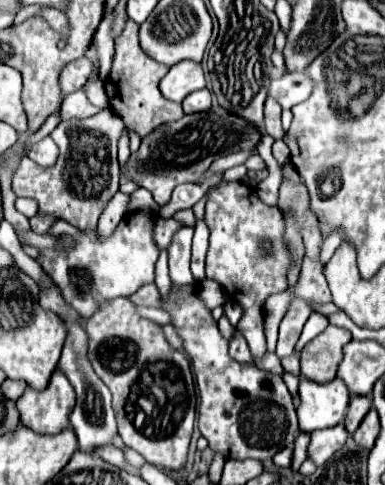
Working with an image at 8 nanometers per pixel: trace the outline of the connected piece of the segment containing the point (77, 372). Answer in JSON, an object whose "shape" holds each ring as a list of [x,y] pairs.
{"shape":[[[54,287],[54,289],[48,289],[48,291],[40,291],[40,305],[42,305],[44,309],[50,309],[50,311],[58,313],[60,319],[62,319],[62,321],[66,323],[66,327],[68,327],[68,337],[66,337],[66,343],[64,343],[64,349],[62,349],[62,357],[60,357],[60,361],[58,361],[58,369],[66,373],[68,381],[70,381],[72,387],[76,389],[76,407],[74,407],[72,413],[70,413],[70,425],[72,425],[74,431],[76,431],[80,451],[90,453],[90,455],[96,455],[96,449],[98,449],[98,447],[110,445],[112,439],[118,435],[114,411],[112,411],[112,405],[110,405],[110,391],[108,391],[108,387],[102,383],[102,379],[94,373],[94,369],[92,369],[92,365],[90,365],[90,361],[88,361],[88,357],[86,357],[88,337],[86,337],[84,325],[80,323],[78,313],[74,313],[74,309],[70,309],[70,305],[64,303],[64,299],[62,299],[62,295],[60,295],[60,289]]]}

